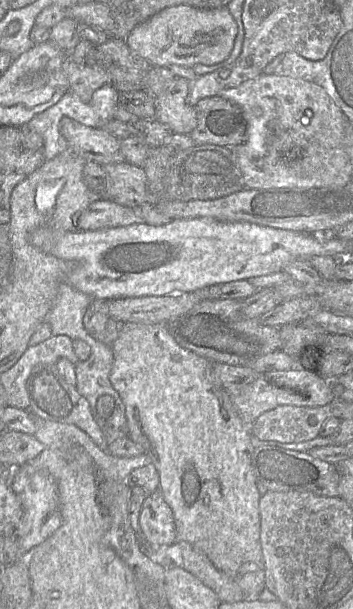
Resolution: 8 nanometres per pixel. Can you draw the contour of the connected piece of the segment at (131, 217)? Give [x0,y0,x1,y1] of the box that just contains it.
[76,199,144,231]

